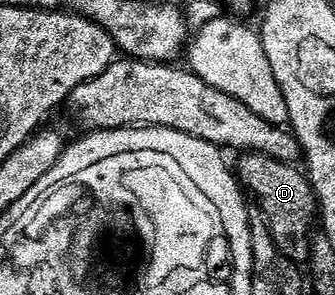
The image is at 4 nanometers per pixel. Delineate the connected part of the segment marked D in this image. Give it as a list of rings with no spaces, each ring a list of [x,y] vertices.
[[[248,153],[239,158],[238,165],[236,161],[236,176],[243,190],[253,200],[254,197],[258,200],[255,201],[257,208],[266,217],[266,226],[276,247],[291,261],[305,262],[310,255],[310,228],[316,225],[316,214],[319,212],[318,198],[314,196],[309,176],[293,164],[265,157],[263,153]]]

